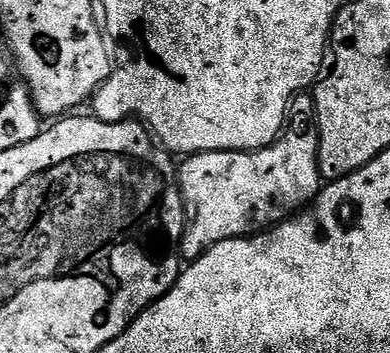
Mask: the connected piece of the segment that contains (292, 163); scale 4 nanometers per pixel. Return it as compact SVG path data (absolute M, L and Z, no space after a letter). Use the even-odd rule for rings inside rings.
M304 91L291 102L289 120L272 145L250 151L228 151L225 153L197 153L186 158L184 165L177 169L179 190L183 196L185 224L181 253L188 262L196 261L206 249L217 243L250 237L262 233L276 223L282 223L292 215L310 206L319 196L319 120L315 110L315 98Z

